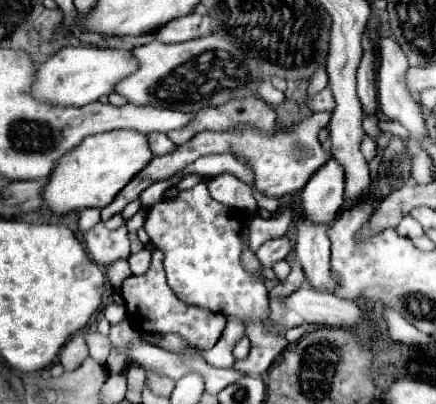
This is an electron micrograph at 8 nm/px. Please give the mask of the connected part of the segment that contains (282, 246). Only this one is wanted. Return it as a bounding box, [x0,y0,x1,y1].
[256,236,292,268]

